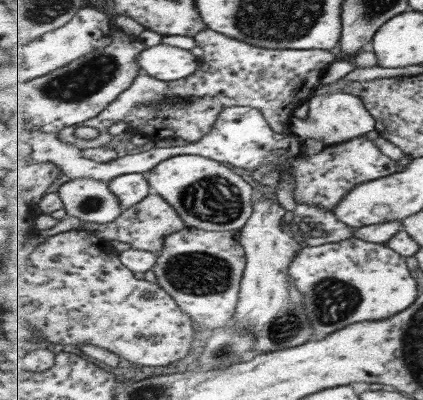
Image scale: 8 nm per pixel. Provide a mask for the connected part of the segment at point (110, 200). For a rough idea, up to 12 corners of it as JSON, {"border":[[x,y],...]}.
{"border":[[77,178],[57,193],[67,215],[108,224],[124,212],[108,181]]}

